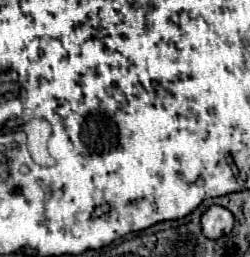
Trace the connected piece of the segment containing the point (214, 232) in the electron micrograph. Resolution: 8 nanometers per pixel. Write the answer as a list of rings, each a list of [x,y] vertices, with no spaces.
[[[212,205],[202,213],[200,225],[202,225],[202,233],[208,239],[220,239],[232,231],[234,217],[232,217],[232,213],[228,213],[228,209],[224,209],[220,205]]]

